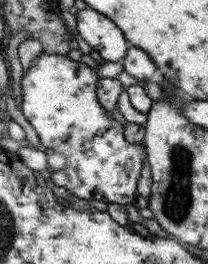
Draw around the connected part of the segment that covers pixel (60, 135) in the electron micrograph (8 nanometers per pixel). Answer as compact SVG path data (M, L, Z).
M41 53L32 61L27 73L23 73L21 109L27 121L35 128L41 148L49 152L63 153L67 159L65 171L69 176L69 181L55 183L55 185L65 187L67 191L81 199L95 199L95 201L104 201L107 204L133 204L137 198L137 188L147 153L142 143L127 142L123 136L125 125L113 119L112 115L101 107L101 101L97 97L98 81L97 70L81 61L74 61L68 56Z

